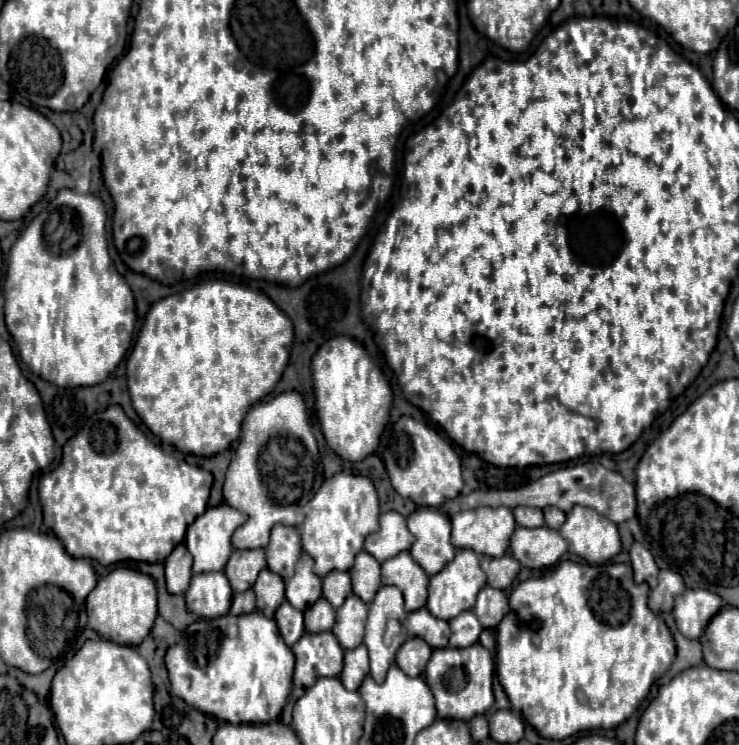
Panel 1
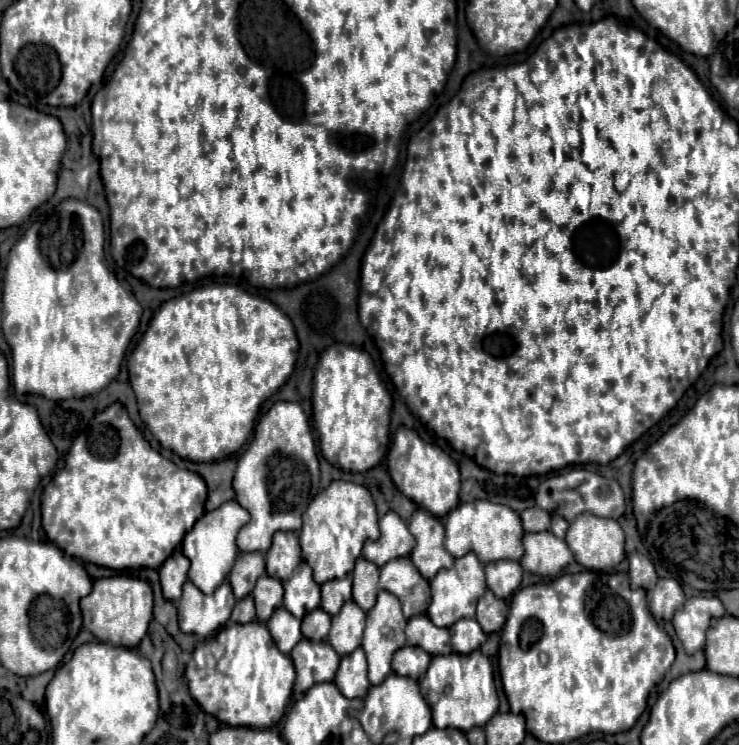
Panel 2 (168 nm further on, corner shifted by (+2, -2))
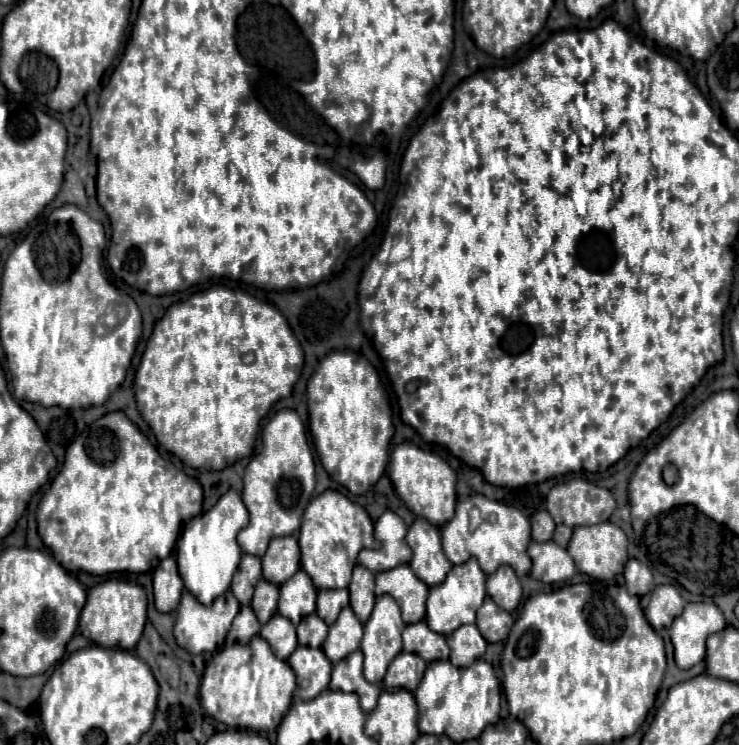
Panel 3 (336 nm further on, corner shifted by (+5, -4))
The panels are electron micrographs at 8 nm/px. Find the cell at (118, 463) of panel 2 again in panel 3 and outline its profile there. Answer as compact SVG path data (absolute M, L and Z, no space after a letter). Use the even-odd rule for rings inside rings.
M109 412L103 418L95 420L91 426L87 426L67 448L65 452L65 464L61 468L61 472L55 476L55 480L51 482L49 492L43 496L43 500L39 502L37 508L37 530L41 540L45 536L45 546L53 552L55 560L69 572L89 572L89 574L111 574L111 572L133 572L133 574L141 574L141 572L153 572L155 566L159 566L159 562L167 556L171 556L175 542L179 538L181 532L181 524L185 524L187 520L191 520L193 516L201 514L201 504L203 504L203 488L195 478L189 478L185 472L177 470L171 462L163 460L159 456L159 452L155 450L155 446L147 440L145 434L141 434L141 430L123 414L123 412Z

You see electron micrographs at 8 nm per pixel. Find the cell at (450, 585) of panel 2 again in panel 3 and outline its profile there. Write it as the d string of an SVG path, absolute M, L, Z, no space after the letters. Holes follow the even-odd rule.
M469 558L467 562L453 566L451 572L447 574L445 582L441 582L439 586L433 586L429 590L427 616L425 616L427 626L431 630L447 636L453 630L457 630L459 626L463 626L467 622L475 622L475 612L485 598L485 580L487 580L487 574L479 568L475 558Z

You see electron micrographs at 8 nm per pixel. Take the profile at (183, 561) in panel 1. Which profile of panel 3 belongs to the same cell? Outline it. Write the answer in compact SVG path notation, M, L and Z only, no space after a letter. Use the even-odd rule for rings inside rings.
M173 556L165 558L153 572L155 606L159 612L173 612L179 606L179 594L183 592L183 580Z

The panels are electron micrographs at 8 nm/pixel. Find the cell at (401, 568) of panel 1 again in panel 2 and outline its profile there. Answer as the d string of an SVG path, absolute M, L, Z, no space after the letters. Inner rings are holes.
M408 556L390 560L380 568L378 588L398 596L406 618L426 614L426 608L430 604L430 582L420 576L414 564L410 564Z

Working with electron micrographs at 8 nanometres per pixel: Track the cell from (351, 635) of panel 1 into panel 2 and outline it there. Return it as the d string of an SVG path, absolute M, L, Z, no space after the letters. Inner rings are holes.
M348 600L342 610L332 616L332 628L328 634L328 644L340 654L346 656L360 646L362 632L364 632L366 612L358 608L352 600Z

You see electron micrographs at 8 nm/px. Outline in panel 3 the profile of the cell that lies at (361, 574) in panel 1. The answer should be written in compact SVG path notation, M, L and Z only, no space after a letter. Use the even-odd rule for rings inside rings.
M357 564L349 584L351 608L361 622L367 622L375 604L375 574L365 566Z

